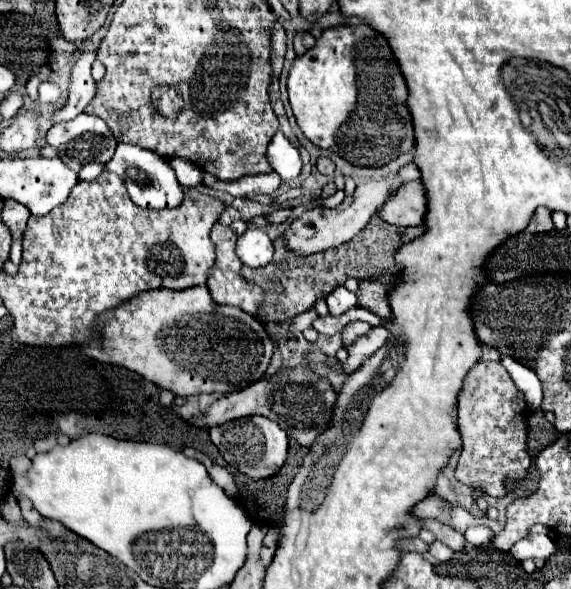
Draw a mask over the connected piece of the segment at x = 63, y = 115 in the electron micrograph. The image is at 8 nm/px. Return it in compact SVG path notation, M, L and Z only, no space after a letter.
M86 45L82 57L74 63L68 103L66 103L64 109L60 109L60 111L56 111L52 115L54 121L68 121L68 119L84 113L86 105L96 95L96 81L94 81L94 77L90 73L90 65L96 59L96 49L98 49L96 45Z

